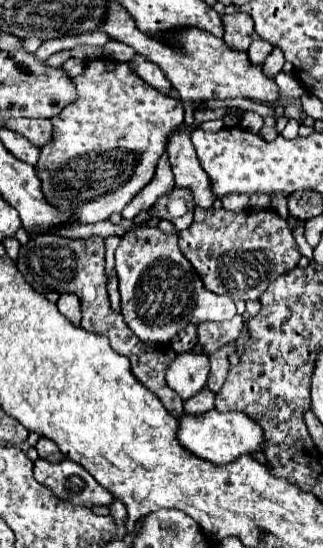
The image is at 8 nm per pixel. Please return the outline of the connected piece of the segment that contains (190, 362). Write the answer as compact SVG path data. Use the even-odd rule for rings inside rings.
M203 352L179 354L167 370L167 384L183 398L193 398L207 384L211 364Z

